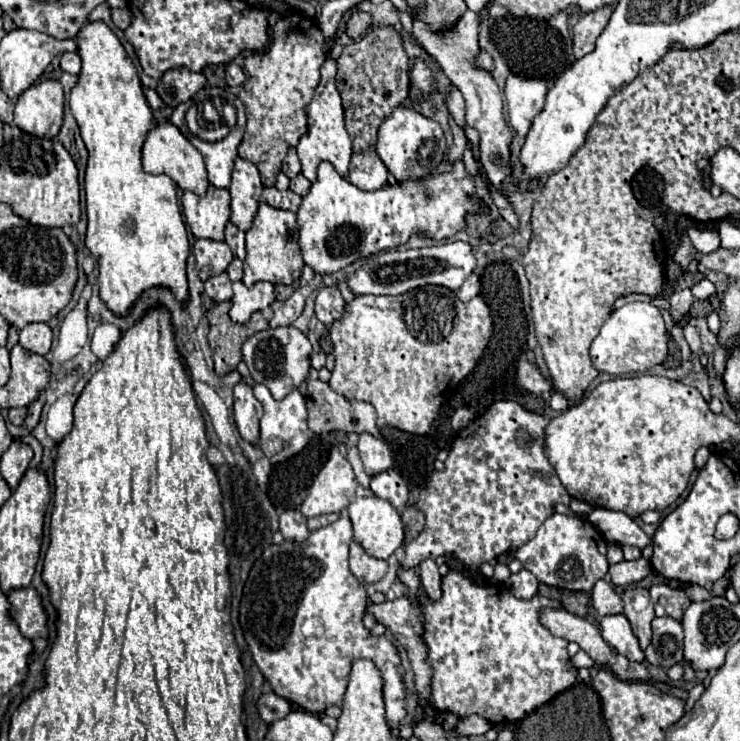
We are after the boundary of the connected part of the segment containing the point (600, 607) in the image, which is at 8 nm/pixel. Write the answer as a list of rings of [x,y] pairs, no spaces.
[[[598,580],[594,590],[592,590],[592,604],[596,608],[596,612],[600,616],[606,616],[606,614],[620,614],[624,604],[622,604],[622,598],[620,594],[614,590],[612,584],[604,582],[604,580]]]

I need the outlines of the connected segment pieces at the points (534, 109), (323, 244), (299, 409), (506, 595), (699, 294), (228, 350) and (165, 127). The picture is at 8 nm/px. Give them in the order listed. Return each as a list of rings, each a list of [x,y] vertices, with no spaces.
[[[510,74],[504,92],[508,100],[510,124],[518,136],[526,136],[534,116],[544,108],[548,84],[544,80],[530,80]]]
[[[322,162],[318,180],[298,208],[300,250],[304,262],[324,276],[378,250],[400,246],[416,232],[436,240],[454,236],[466,226],[468,214],[476,210],[476,198],[482,196],[478,194],[472,176],[464,172],[464,162],[454,162],[452,166],[442,164],[426,178],[386,184],[374,192],[356,188],[340,176],[332,164]]]
[[[262,384],[254,386],[254,396],[264,406],[264,416],[260,420],[260,448],[262,448],[262,452],[268,458],[274,458],[272,450],[274,450],[274,446],[278,446],[276,448],[276,456],[280,456],[280,460],[286,460],[292,454],[300,452],[310,442],[310,436],[312,436],[312,432],[308,430],[308,424],[306,424],[308,411],[305,397],[298,390],[294,390],[284,400],[274,400],[270,390],[266,386],[262,386]]]
[[[402,570],[400,580],[410,588],[408,596],[420,598],[424,606],[424,642],[428,646],[428,660],[434,670],[432,700],[438,710],[450,710],[460,718],[478,714],[492,724],[518,722],[552,700],[556,694],[574,686],[576,674],[566,668],[566,660],[570,658],[566,650],[568,642],[564,638],[554,638],[538,620],[540,608],[562,608],[560,602],[540,594],[536,594],[532,600],[520,600],[502,586],[476,586],[456,570],[450,570],[450,574],[442,578],[442,598],[438,602],[432,602],[420,592],[422,582],[416,570]]]
[[[706,278],[692,286],[692,294],[694,294],[696,300],[708,300],[714,292],[716,292],[716,286],[710,280],[706,280]]]
[[[218,302],[214,308],[208,310],[208,342],[214,352],[214,364],[216,374],[224,376],[232,370],[236,370],[238,362],[242,360],[242,344],[260,330],[268,328],[268,320],[262,316],[262,312],[254,312],[250,322],[236,324],[228,316],[230,302]]]
[[[170,122],[156,124],[156,128],[148,134],[144,152],[142,152],[142,166],[150,174],[170,176],[182,190],[190,190],[194,194],[204,194],[208,188],[208,176],[206,176],[206,166],[204,166],[202,154]]]

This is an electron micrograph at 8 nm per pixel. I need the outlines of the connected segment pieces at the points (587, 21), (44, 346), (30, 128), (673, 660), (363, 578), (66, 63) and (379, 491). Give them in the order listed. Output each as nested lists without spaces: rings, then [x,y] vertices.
[[[606,6],[578,20],[578,24],[574,26],[574,56],[576,58],[582,58],[584,54],[594,50],[594,40],[604,30],[606,22],[610,20],[610,14],[612,14],[612,6]]]
[[[36,322],[36,324],[28,324],[20,330],[20,340],[18,344],[32,352],[32,354],[40,354],[44,356],[48,350],[50,350],[50,344],[52,344],[52,330],[48,324],[44,322]]]
[[[44,80],[18,96],[14,126],[38,136],[56,138],[64,120],[64,92],[58,80]]]
[[[670,616],[652,620],[654,638],[658,642],[650,644],[646,650],[646,660],[660,668],[670,668],[682,662],[682,626]]]
[[[352,542],[350,544],[350,570],[360,582],[372,584],[384,578],[384,574],[388,572],[388,564],[384,560],[378,560],[366,554],[366,550],[358,542]]]
[[[64,52],[60,56],[60,70],[68,74],[78,74],[80,72],[80,58],[76,52]]]
[[[386,470],[382,474],[372,476],[370,488],[376,496],[388,500],[394,508],[404,510],[408,506],[408,484],[396,470]]]

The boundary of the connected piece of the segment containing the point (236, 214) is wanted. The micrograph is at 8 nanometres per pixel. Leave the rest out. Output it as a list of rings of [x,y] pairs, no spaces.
[[[238,158],[236,164],[234,164],[232,184],[230,184],[228,192],[232,196],[230,222],[234,226],[238,226],[238,230],[246,232],[252,226],[252,220],[256,216],[258,198],[260,198],[260,192],[262,192],[258,168],[252,162]]]

